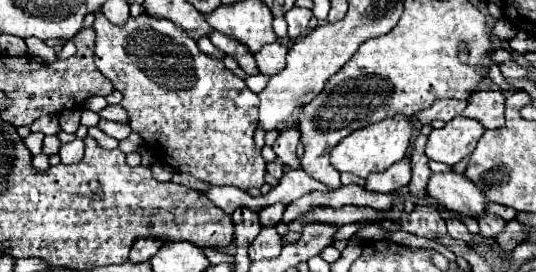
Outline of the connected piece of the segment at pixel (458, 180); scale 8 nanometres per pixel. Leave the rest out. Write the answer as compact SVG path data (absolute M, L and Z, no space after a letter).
M456 172L432 174L428 182L428 196L434 202L442 202L448 210L460 212L468 218L484 216L490 204L486 194L474 182Z

